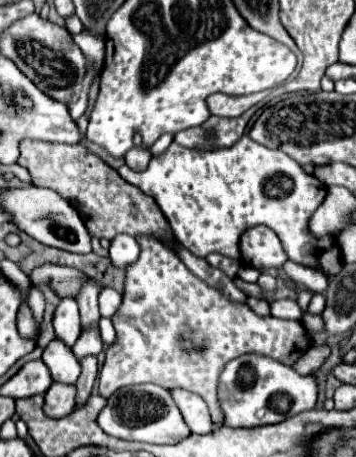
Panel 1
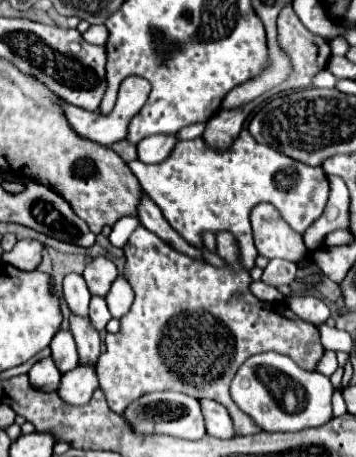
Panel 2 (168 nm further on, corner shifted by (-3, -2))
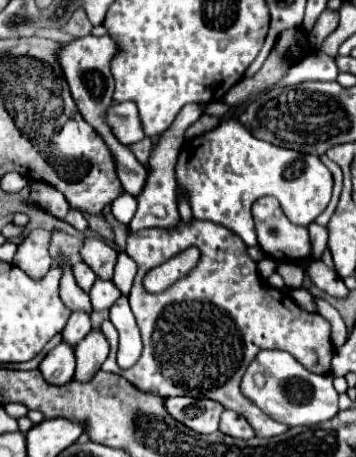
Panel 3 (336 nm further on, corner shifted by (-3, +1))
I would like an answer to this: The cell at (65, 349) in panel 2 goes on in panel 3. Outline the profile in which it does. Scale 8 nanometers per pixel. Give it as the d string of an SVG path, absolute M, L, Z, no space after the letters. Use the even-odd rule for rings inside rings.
M77 310L77 312L71 314L71 318L69 318L69 322L67 322L65 330L63 330L63 338L65 338L65 342L69 340L71 346L75 346L81 340L81 336L85 336L89 330L91 330L91 316L89 316L89 312Z

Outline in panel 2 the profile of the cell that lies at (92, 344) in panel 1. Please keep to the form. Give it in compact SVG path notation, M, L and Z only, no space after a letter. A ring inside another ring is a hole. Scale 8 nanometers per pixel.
M93 297L91 305L89 305L89 321L93 323L93 329L103 331L109 319L111 319L111 313L105 305L105 299L103 297Z

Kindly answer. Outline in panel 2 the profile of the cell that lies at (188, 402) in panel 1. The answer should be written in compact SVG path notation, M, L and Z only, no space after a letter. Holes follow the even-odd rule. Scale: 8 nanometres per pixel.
M201 399L201 411L205 415L205 429L207 435L215 435L219 439L231 439L233 437L233 425L227 409L219 405L213 399Z

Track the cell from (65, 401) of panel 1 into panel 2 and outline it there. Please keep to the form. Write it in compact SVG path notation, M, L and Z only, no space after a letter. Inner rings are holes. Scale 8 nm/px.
M77 367L61 377L61 385L57 393L69 405L85 405L89 403L93 391L99 387L97 375L93 367Z

